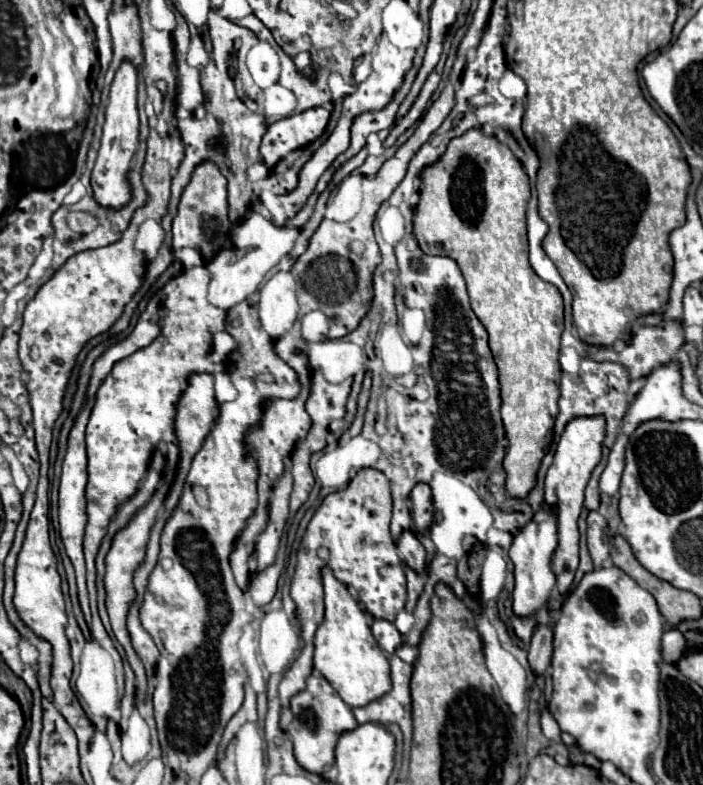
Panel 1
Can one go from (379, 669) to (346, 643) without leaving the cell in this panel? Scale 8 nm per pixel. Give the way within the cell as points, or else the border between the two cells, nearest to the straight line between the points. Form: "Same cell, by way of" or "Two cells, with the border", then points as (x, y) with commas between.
Same cell, by way of (360, 661)

